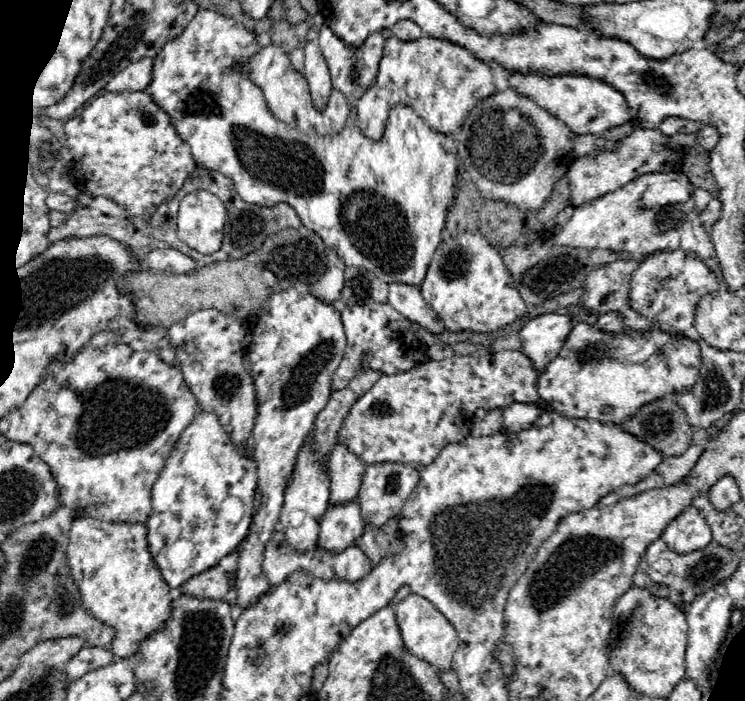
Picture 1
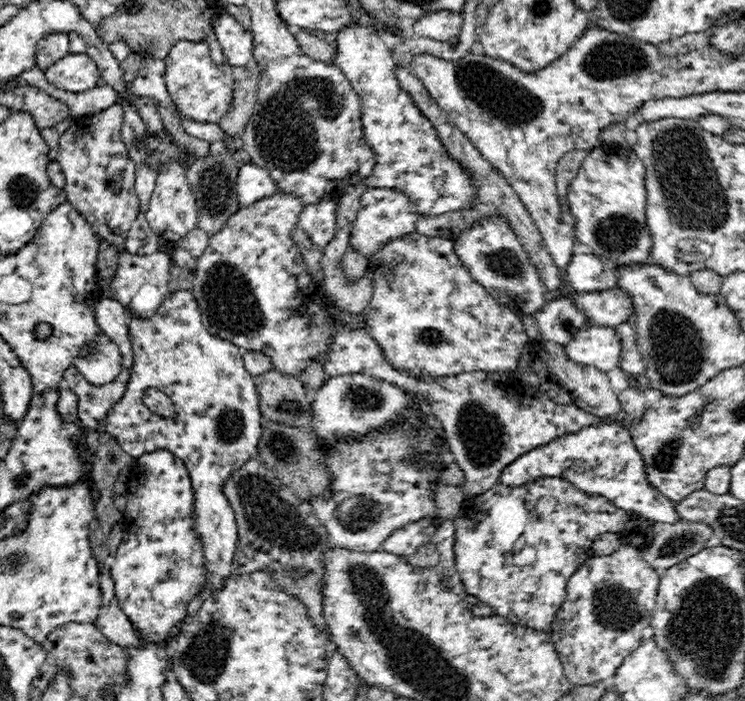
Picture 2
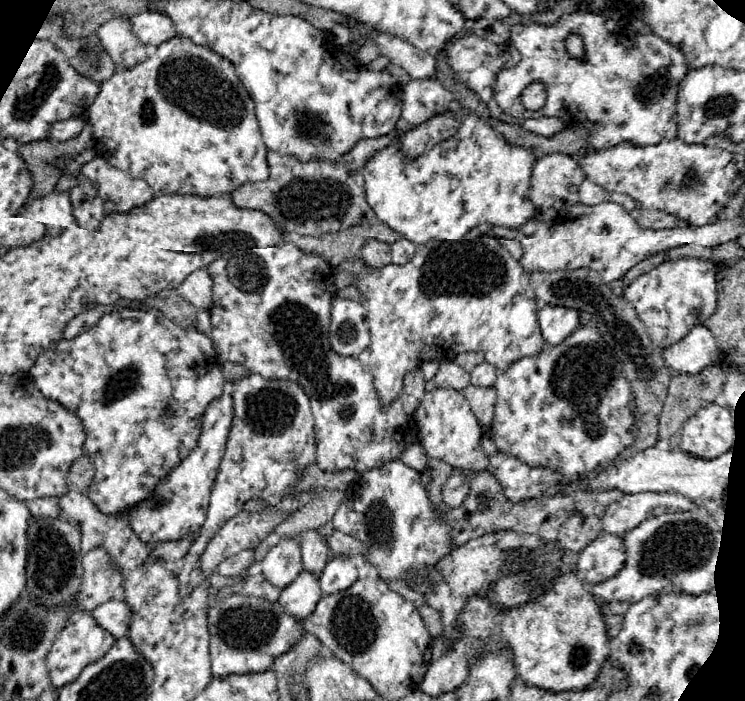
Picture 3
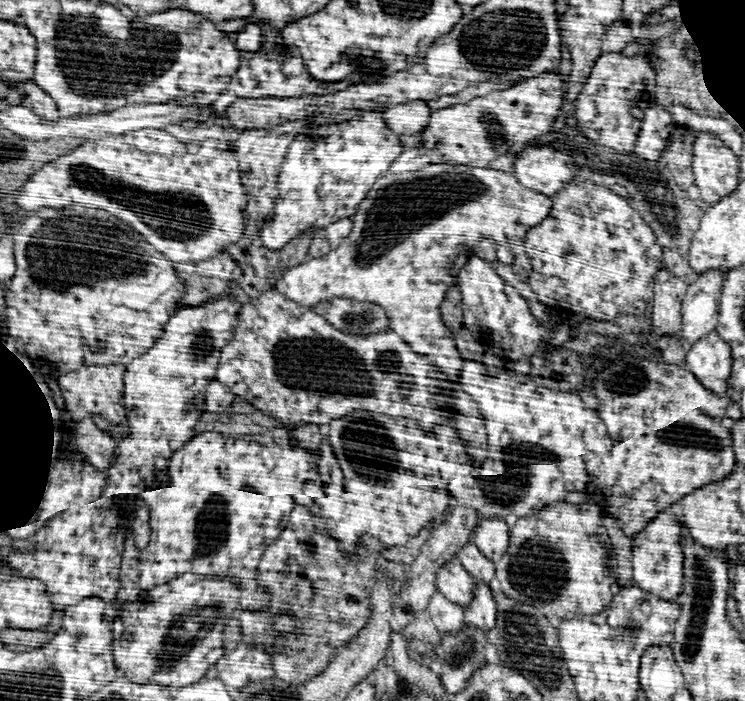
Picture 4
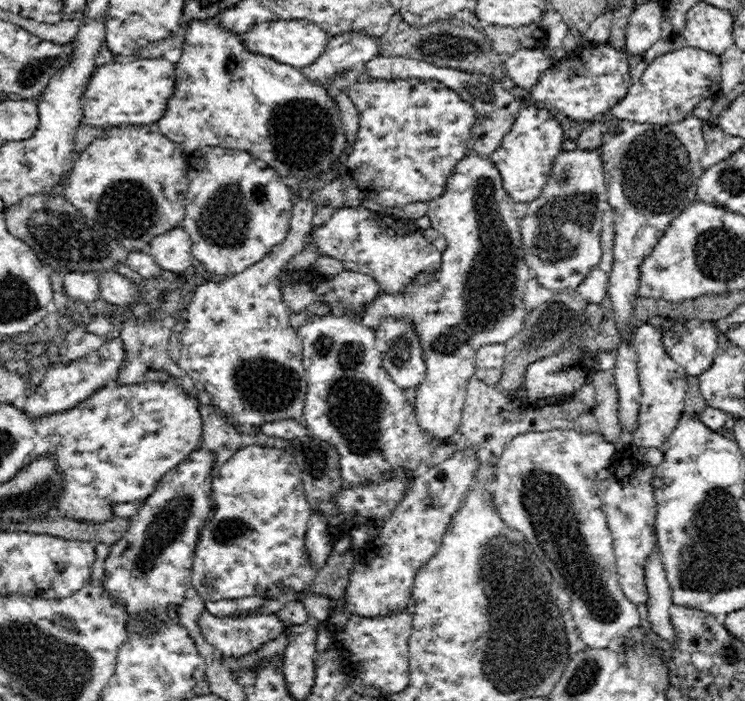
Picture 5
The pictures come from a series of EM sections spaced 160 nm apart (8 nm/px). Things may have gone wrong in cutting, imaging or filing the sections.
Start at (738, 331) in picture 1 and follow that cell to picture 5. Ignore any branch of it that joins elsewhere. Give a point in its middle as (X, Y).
(526, 67)

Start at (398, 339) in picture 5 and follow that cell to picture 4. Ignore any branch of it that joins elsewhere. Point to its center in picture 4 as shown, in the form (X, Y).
(354, 317)

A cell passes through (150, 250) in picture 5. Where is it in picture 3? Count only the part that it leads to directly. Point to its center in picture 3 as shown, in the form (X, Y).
(338, 573)

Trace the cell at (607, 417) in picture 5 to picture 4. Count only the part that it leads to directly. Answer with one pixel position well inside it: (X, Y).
(211, 128)

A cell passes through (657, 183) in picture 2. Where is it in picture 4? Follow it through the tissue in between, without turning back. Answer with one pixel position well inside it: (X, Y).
(602, 652)

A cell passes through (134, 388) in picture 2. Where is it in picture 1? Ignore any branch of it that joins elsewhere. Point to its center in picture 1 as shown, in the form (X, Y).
(388, 215)

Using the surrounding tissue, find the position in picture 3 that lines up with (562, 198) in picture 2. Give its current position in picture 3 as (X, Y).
(399, 597)

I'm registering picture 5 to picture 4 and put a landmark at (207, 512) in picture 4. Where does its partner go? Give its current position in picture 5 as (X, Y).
(244, 537)

